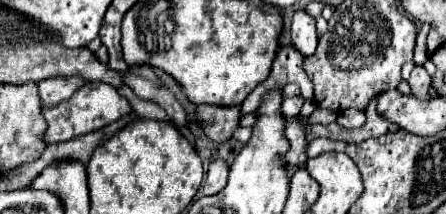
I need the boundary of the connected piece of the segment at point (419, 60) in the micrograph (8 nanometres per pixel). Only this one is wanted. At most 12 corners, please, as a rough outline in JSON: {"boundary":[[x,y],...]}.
{"boundary":[[429,25],[421,27],[415,47],[415,65],[427,61],[425,39],[429,33]]}

